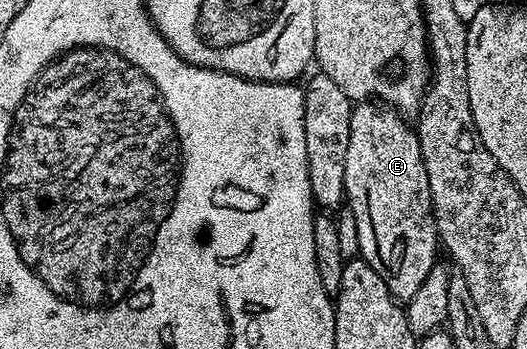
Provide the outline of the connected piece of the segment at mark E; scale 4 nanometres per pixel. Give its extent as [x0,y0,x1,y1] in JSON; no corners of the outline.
[345,100,437,300]

